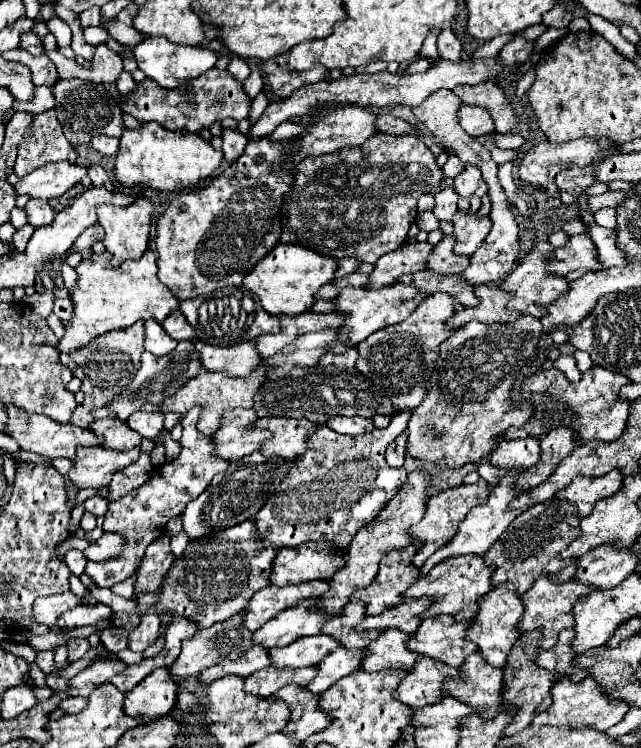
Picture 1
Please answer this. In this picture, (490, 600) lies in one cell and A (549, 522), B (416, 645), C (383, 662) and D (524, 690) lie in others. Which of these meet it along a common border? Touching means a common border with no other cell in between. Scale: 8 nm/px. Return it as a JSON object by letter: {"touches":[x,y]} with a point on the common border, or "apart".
{"A":{"touches":[512,583]},"B":{"touches":[467,637]},"C":"apart","D":{"touches":[512,648]}}

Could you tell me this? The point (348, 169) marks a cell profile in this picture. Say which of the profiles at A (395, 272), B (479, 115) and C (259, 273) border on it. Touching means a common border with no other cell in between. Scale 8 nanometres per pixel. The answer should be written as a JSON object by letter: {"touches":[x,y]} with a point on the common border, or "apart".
{"A":{"touches":[385,253]},"B":"apart","C":{"touches":[309,249]}}

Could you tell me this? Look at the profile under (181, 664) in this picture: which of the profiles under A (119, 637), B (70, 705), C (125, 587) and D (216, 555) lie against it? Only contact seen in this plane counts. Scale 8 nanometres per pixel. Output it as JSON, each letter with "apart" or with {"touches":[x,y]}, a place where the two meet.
{"A":"apart","B":"apart","C":"apart","D":{"touches":[222,620]}}

